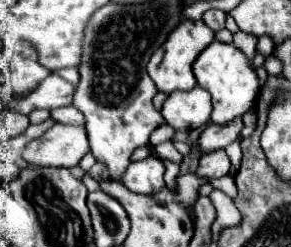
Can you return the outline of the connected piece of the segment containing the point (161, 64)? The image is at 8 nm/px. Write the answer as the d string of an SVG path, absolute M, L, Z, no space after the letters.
M199 19L199 21L181 21L167 37L167 41L151 55L151 61L147 63L147 73L153 79L155 87L163 93L173 93L173 91L189 91L197 85L191 65L197 59L197 55L213 41L213 31Z

